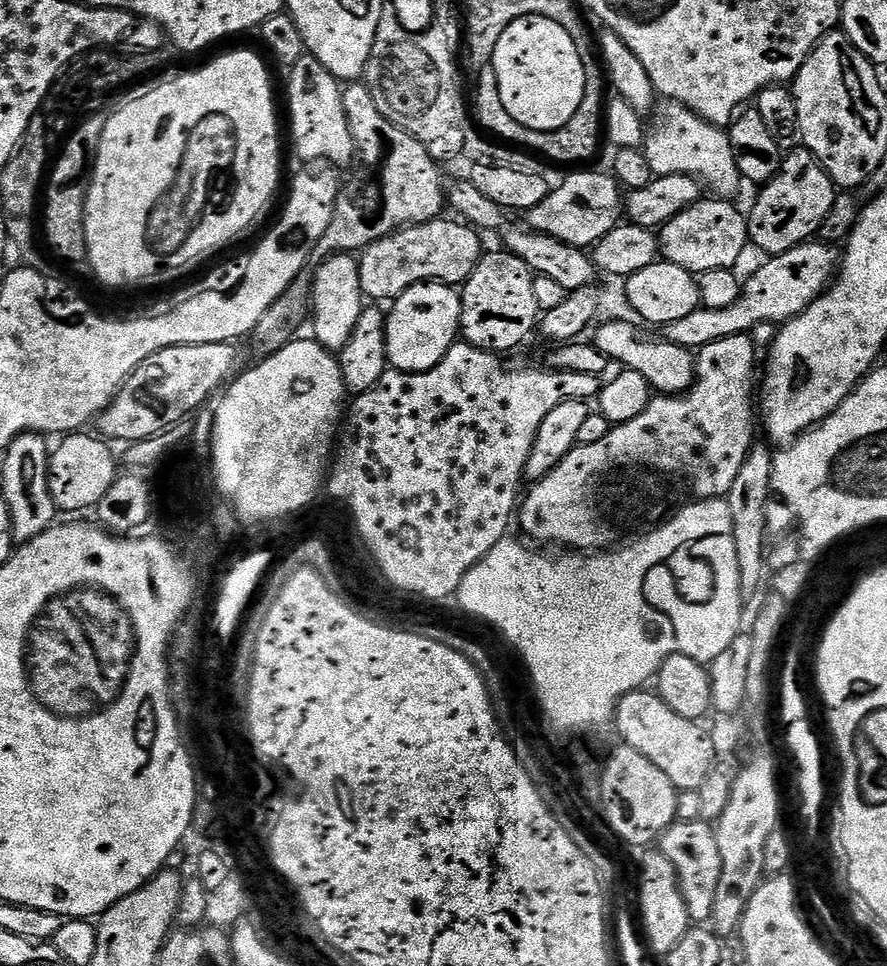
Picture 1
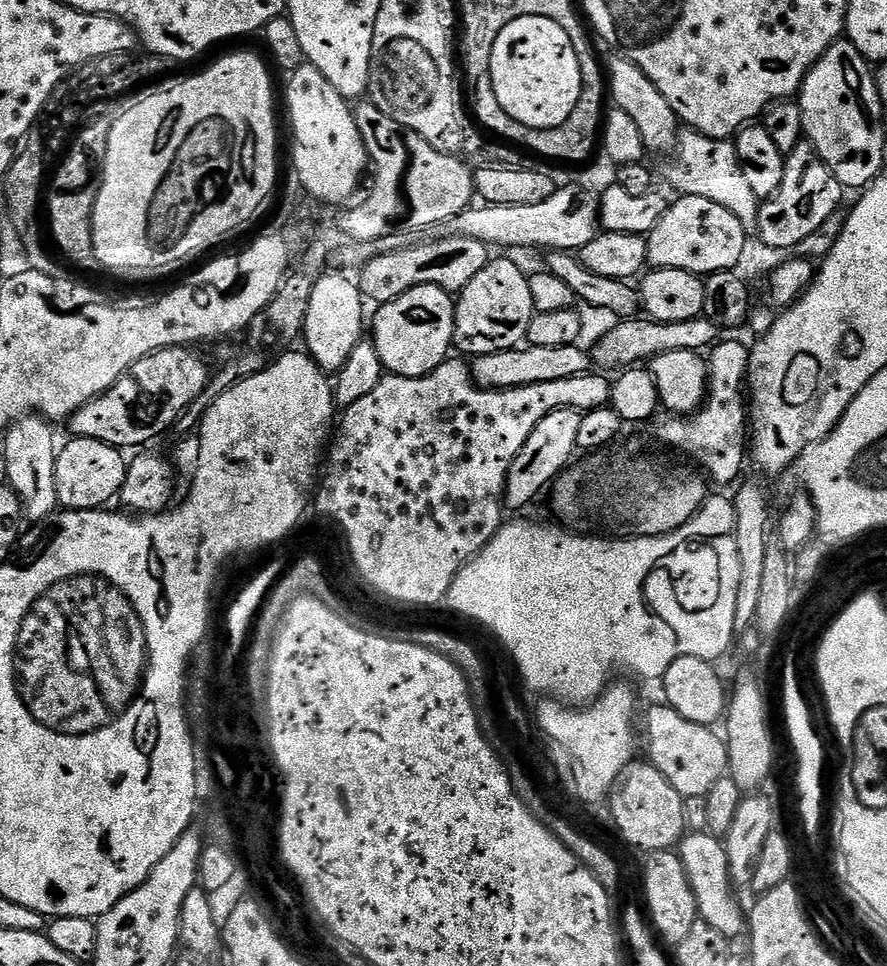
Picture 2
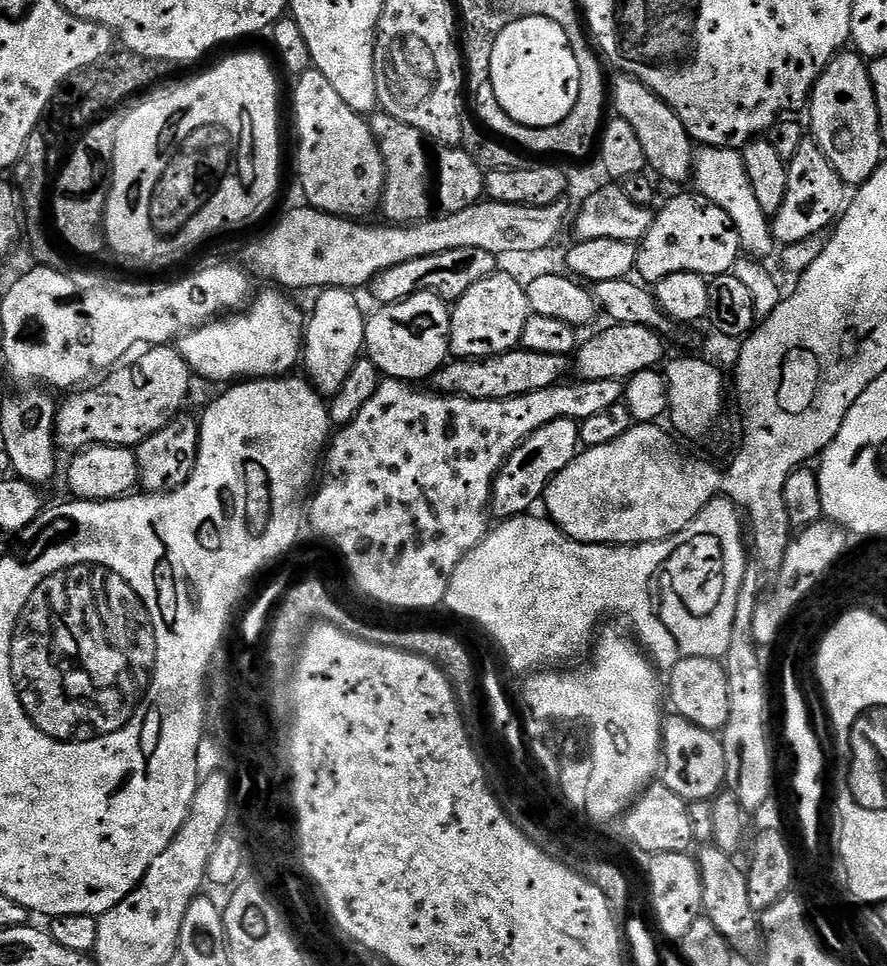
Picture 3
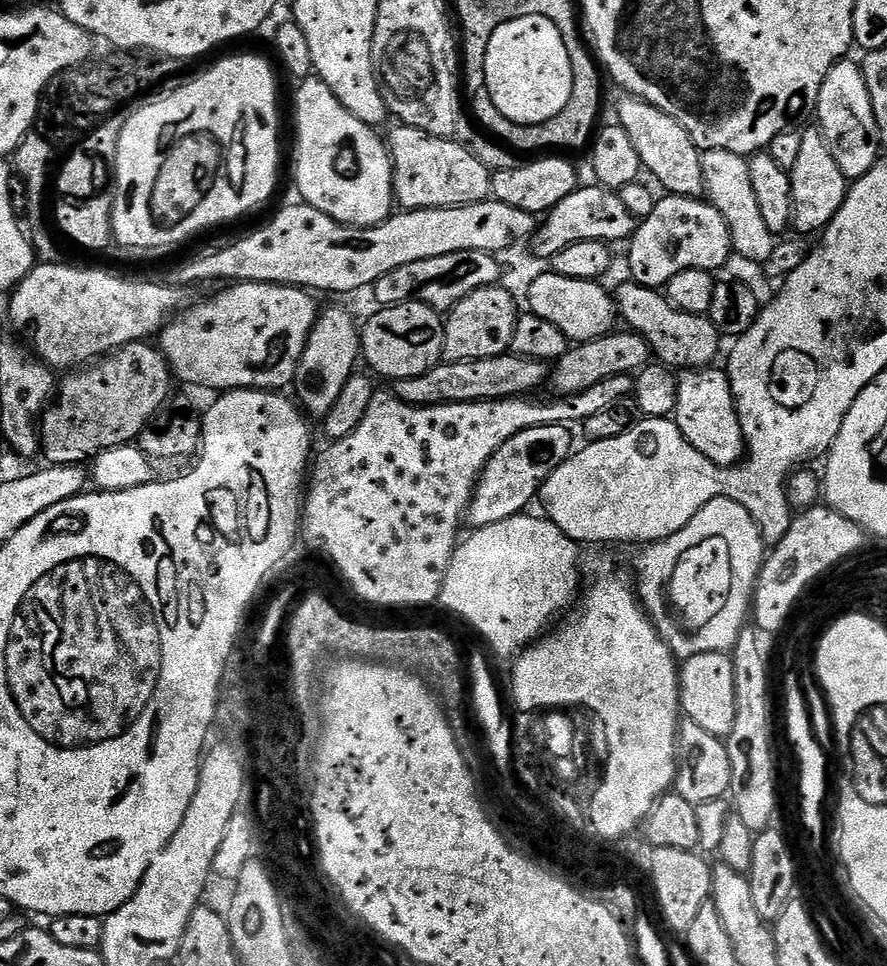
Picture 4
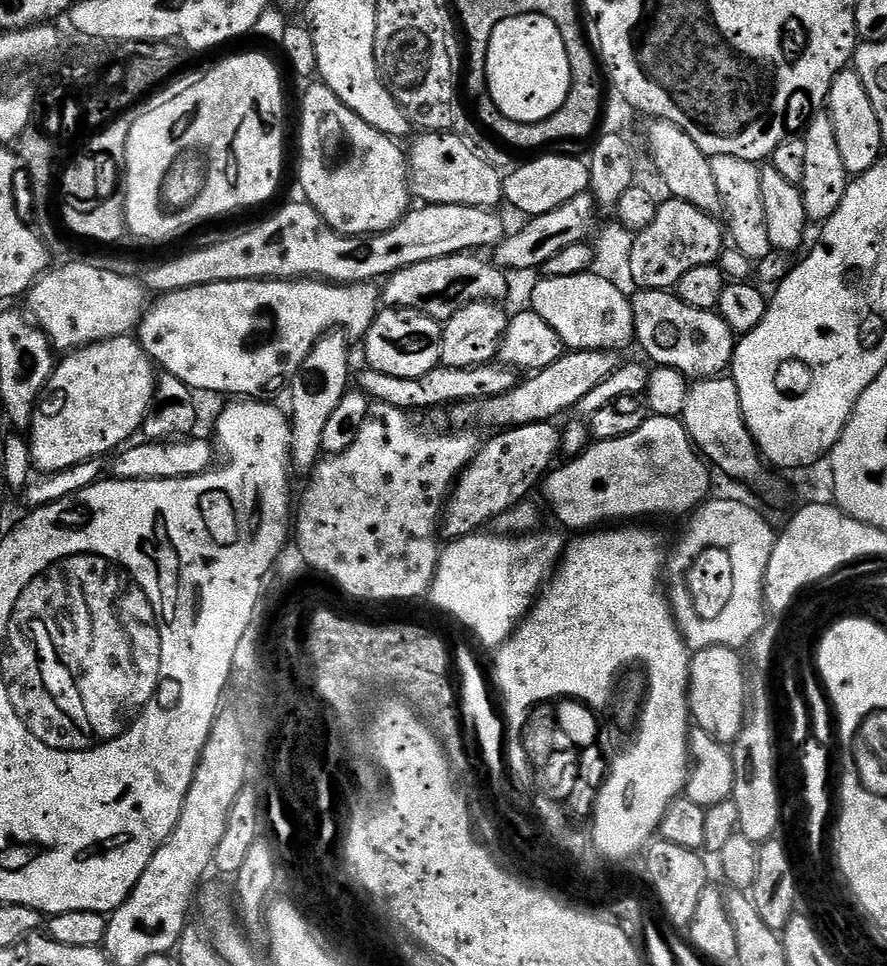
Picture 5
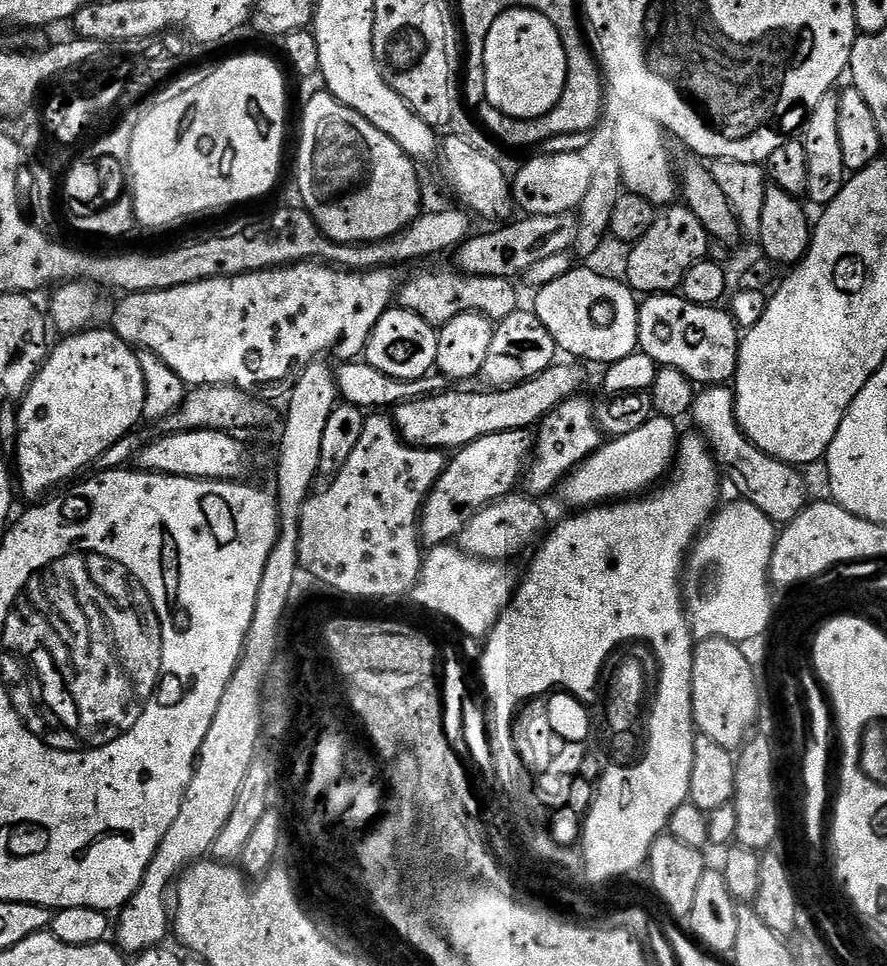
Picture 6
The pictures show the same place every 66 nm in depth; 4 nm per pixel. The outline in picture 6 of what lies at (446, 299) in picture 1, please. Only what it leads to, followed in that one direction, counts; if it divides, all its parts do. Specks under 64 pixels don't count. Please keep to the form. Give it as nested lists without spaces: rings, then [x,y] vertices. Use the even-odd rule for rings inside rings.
[[[393,306],[382,314],[368,339],[366,362],[399,380],[421,380],[436,367],[438,332],[409,308]]]

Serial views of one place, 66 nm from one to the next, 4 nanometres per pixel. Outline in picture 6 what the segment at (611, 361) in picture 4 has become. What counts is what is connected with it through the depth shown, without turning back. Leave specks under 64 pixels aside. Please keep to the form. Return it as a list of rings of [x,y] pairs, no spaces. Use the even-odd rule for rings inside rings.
[[[558,362],[526,383],[508,389],[484,392],[439,391],[426,399],[411,400],[393,409],[393,423],[406,443],[416,448],[459,450],[480,437],[494,433],[523,431],[537,425],[562,401],[577,395],[584,384],[579,363]]]

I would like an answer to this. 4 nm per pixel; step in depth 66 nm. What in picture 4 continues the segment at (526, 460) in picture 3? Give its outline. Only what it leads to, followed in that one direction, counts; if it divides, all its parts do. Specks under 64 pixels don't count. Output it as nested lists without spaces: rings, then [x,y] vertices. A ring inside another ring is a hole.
[[[562,424],[550,426],[534,426],[530,430],[522,430],[514,434],[486,462],[480,471],[480,480],[468,503],[466,524],[475,530],[494,526],[494,522],[506,522],[506,518],[519,516],[525,511],[528,503],[535,501],[540,488],[548,476],[558,466],[562,466],[574,451],[569,429]]]

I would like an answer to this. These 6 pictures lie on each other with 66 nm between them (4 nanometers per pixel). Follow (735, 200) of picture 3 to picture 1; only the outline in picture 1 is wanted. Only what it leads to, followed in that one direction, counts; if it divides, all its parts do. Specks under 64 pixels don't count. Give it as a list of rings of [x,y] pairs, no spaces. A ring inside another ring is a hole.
[[[677,100],[661,103],[659,112],[661,120],[653,128],[651,125],[642,149],[646,158],[650,158],[653,177],[695,176],[701,185],[708,187],[709,184],[717,197],[735,197],[735,192],[742,185],[742,177],[731,135],[723,127],[706,122]]]

